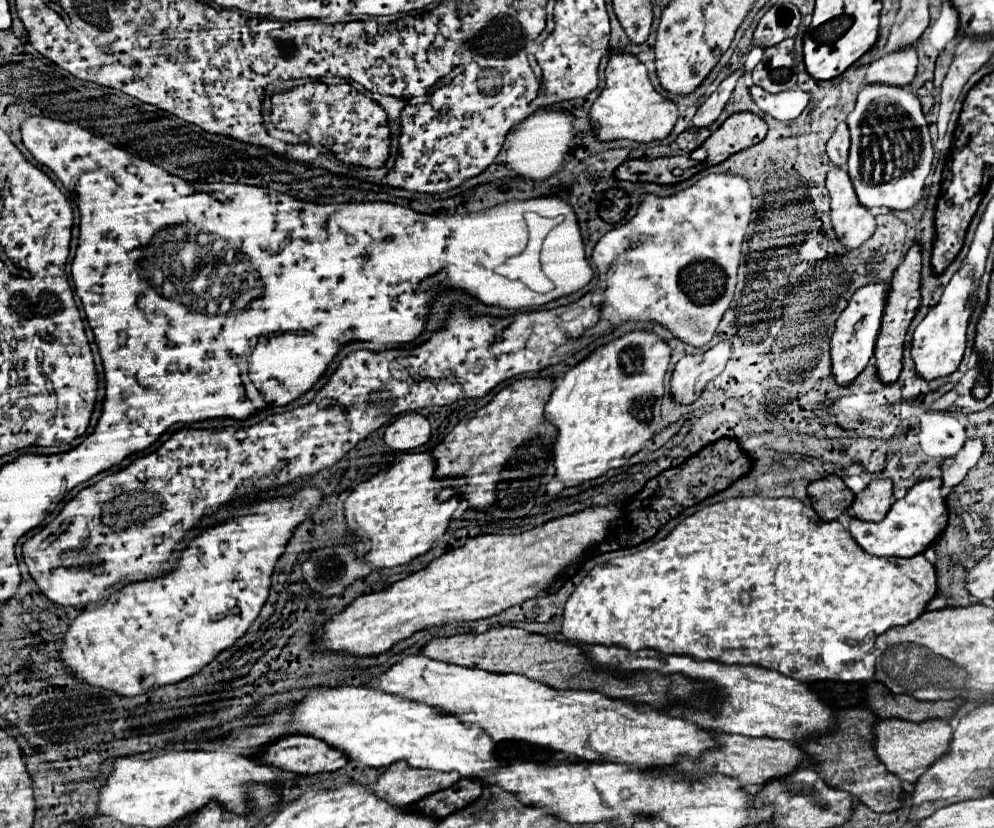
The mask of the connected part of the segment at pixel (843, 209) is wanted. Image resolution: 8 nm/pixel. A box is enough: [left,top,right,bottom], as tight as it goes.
[826,167,876,251]

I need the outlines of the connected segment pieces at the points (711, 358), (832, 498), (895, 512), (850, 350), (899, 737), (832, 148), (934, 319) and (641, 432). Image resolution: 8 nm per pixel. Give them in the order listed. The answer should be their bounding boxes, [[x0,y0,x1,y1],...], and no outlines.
[[670,341,730,405],[808,475,854,521],[850,479,948,557],[830,283,888,385],[876,719,952,783],[826,123,850,167],[912,273,974,381],[546,331,670,487]]

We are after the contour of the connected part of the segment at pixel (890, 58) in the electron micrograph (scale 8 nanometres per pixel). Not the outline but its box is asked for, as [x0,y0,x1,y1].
[864,49,916,85]

